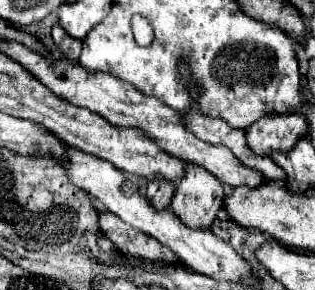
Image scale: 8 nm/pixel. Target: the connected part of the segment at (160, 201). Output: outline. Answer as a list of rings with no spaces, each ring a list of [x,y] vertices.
[[[154,179],[146,187],[146,197],[152,203],[152,207],[162,211],[162,209],[166,209],[170,205],[172,195],[174,195],[174,187],[176,187],[174,183],[168,183],[164,179]]]

